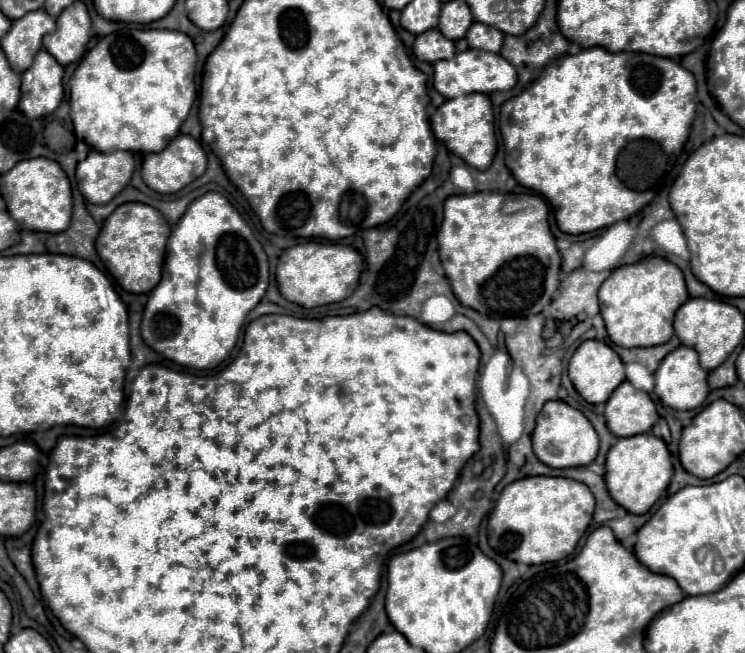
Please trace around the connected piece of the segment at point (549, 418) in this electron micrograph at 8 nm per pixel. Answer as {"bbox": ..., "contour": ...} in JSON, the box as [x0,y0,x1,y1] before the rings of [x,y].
{"bbox":[531,401,599,469],"contour":[[[547,401],[547,405],[537,417],[537,425],[531,439],[537,459],[553,469],[585,467],[597,457],[599,451],[599,437],[589,419],[581,411],[569,407],[563,401]]]}

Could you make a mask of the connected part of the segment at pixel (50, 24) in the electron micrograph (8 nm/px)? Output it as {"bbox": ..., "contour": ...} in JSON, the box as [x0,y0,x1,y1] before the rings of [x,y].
{"bbox":[1,9,55,73],"contour":[[[43,9],[31,11],[15,21],[1,41],[1,51],[7,55],[11,69],[15,69],[15,73],[29,69],[35,53],[41,49],[41,39],[53,31],[55,19]]]}

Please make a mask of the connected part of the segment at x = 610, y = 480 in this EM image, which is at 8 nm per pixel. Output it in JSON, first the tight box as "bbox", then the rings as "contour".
{"bbox":[605,433,673,515],"contour":[[[641,433],[635,437],[617,439],[617,443],[609,449],[605,461],[605,483],[617,505],[627,509],[629,513],[643,515],[647,513],[661,493],[667,489],[673,475],[671,455],[663,439],[653,433]]]}

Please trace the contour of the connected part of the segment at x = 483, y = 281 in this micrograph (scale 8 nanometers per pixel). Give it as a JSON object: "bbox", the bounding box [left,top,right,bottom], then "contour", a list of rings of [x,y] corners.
{"bbox":[437,193,561,319],"contour":[[[473,193],[445,201],[445,219],[437,235],[439,257],[457,301],[493,319],[527,317],[541,313],[559,287],[561,255],[549,229],[549,207],[539,195]]]}

